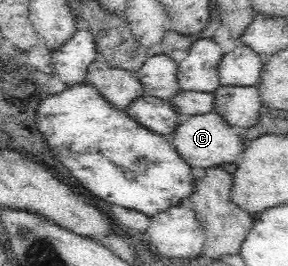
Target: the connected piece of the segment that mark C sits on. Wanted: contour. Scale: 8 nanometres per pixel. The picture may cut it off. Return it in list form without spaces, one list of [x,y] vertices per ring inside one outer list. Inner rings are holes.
[[[215,112],[190,116],[176,128],[169,140],[191,168],[220,168],[226,164],[238,163],[247,148],[246,141],[242,141],[234,128]]]

